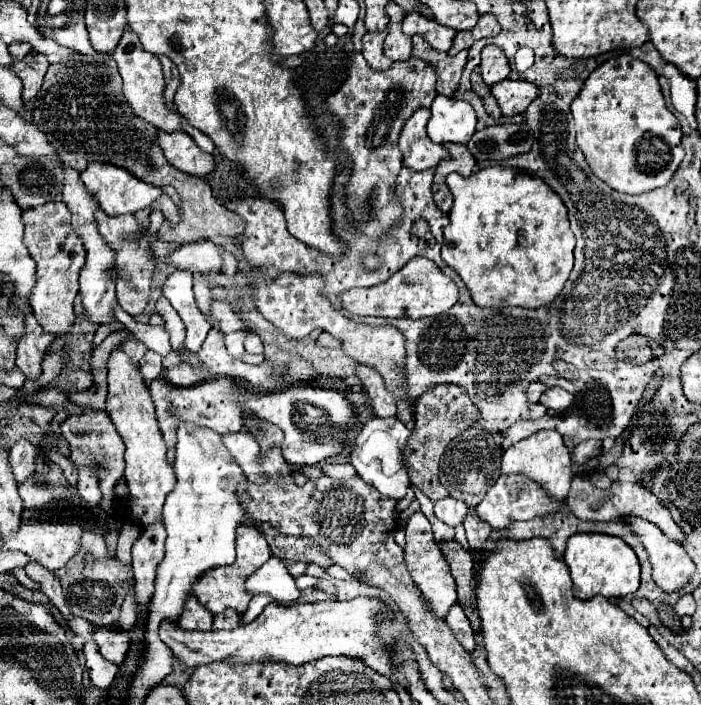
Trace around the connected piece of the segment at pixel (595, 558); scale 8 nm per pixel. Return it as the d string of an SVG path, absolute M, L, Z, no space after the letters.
M597 532L573 534L567 540L563 560L571 570L573 592L581 600L589 600L597 594L605 598L623 598L639 588L637 556L625 542L621 542L621 538L613 538L609 534L597 534Z

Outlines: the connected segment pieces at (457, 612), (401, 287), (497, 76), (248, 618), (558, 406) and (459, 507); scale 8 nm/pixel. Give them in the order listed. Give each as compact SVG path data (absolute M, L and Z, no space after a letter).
M459 604L449 608L449 614L445 616L445 622L451 626L457 642L461 642L461 646L467 652L473 652L473 648L475 648L475 634L473 634L473 630L469 626L469 620L463 614L463 608Z
M413 258L397 270L387 282L371 288L353 288L343 292L343 308L355 316L385 316L385 318L425 318L447 312L457 302L459 290L455 282L445 276L435 262L427 258Z
M493 44L483 48L479 68L481 68L481 76L487 82L487 86L493 86L495 82L505 80L509 76L509 72L511 72L507 56Z
M253 596L251 602L249 602L249 608L245 610L245 614L241 614L241 624L249 624L253 622L261 612L263 608L269 604L271 600L267 596Z
M553 386L553 388L547 388L543 394L541 394L541 404L551 408L553 412L561 414L565 412L567 408L571 408L571 404L575 402L575 396L569 394L567 390L559 388L559 386Z
M445 498L445 500L437 500L435 502L435 516L445 522L447 526L459 526L463 524L463 520L469 514L469 506L461 500L453 500L453 498Z

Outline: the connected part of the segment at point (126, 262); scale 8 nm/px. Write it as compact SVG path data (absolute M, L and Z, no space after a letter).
M97 210L97 222L99 222L99 232L101 236L109 242L111 248L117 252L117 300L121 308L135 316L141 314L149 302L149 292L151 292L151 274L155 270L155 258L147 256L151 250L151 240L147 238L147 230L141 228L135 222L135 216L107 216L103 210Z

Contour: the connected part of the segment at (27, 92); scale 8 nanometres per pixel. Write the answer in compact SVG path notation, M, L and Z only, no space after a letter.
M29 52L23 60L13 64L13 70L23 80L23 98L25 98L25 106L29 110L33 110L33 102L35 102L37 90L43 82L43 76L47 72L47 66L49 66L47 58L37 52Z

